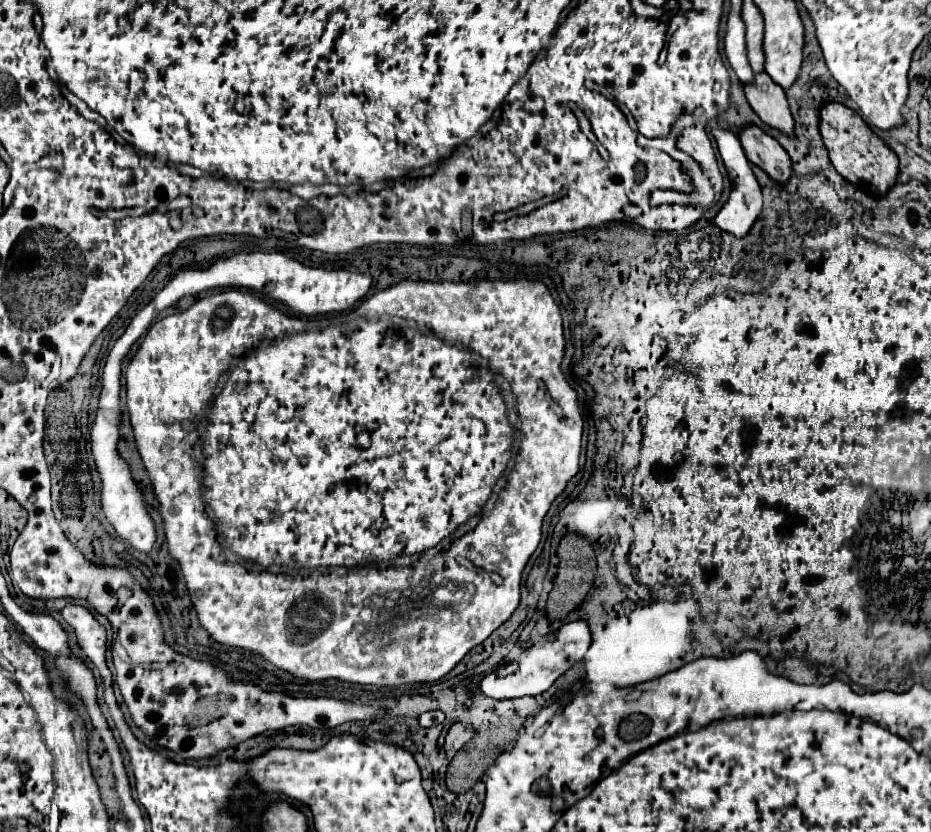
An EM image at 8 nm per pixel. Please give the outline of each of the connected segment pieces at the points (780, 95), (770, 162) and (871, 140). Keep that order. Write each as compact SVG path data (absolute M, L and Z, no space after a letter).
M766 71L754 73L754 81L744 85L744 93L754 113L766 125L780 129L786 135L792 135L792 113L788 111L784 89L774 83Z
M748 123L738 131L738 139L750 163L764 169L776 181L788 181L792 177L792 161L784 147L758 125Z
M824 103L820 107L820 135L824 147L828 149L830 163L834 169L850 183L864 183L872 187L878 195L884 195L894 183L898 175L898 157L886 147L886 143L870 131L866 121L852 109L842 103Z

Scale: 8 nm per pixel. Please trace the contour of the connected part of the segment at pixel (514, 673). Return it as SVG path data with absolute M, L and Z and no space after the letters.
M572 621L563 624L558 630L548 633L534 643L530 649L522 651L520 657L514 661L514 669L508 675L502 675L502 667L498 671L492 671L486 675L480 683L480 689L486 697L492 699L516 699L526 695L540 695L550 689L550 685L572 665L584 659L588 647L592 643L590 629L586 621Z

